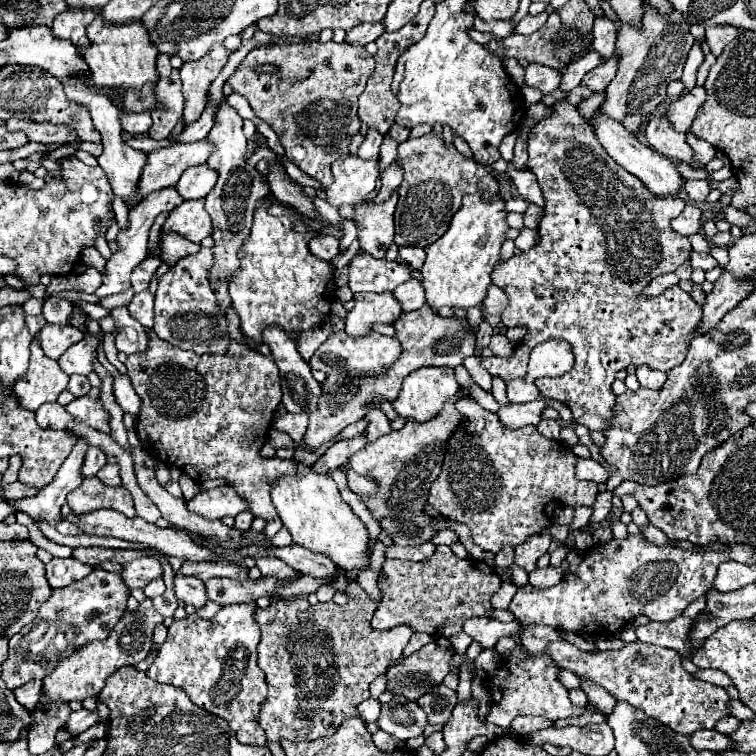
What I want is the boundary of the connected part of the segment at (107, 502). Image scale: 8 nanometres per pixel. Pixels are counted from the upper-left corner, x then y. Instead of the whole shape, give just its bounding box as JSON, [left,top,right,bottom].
[67,478,135,518]

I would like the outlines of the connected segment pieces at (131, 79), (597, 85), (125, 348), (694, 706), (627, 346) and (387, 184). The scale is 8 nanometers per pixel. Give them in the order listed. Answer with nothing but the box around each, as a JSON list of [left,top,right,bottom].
[[81,14,159,98],[581,52,619,92],[111,306,149,356],[545,640,729,734],[481,100,703,430],[373,160,403,202]]

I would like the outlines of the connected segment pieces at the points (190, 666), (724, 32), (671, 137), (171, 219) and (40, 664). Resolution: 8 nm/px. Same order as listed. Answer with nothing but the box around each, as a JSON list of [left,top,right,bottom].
[[145,602,267,746],[705,24,739,56],[645,116,693,164],[163,200,213,244],[1,568,129,690]]

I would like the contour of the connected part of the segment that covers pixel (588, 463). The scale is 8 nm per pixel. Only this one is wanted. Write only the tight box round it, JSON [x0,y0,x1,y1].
[575,458,607,482]

